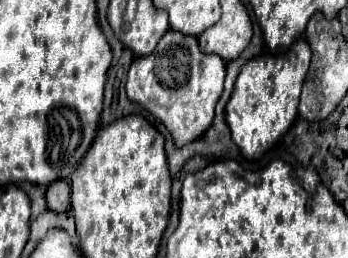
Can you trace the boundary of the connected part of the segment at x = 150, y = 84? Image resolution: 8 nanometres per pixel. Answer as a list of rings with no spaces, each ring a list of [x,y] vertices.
[[[168,31],[150,57],[136,57],[128,71],[126,93],[130,101],[148,109],[172,135],[178,147],[198,139],[214,119],[216,101],[222,95],[226,63],[222,57],[206,55],[198,47],[198,39]]]

